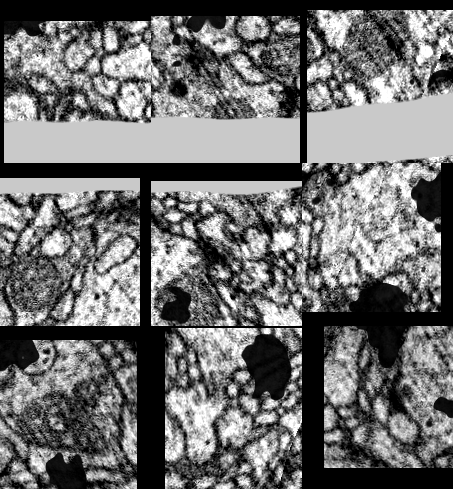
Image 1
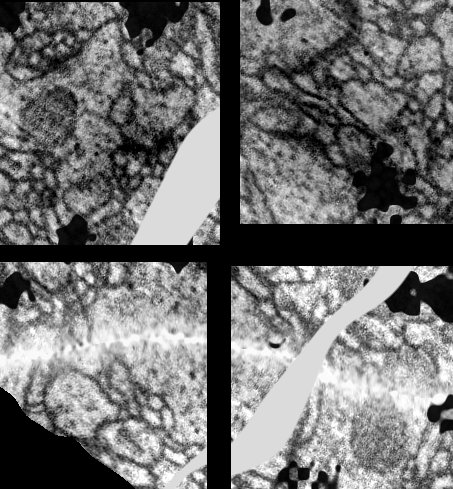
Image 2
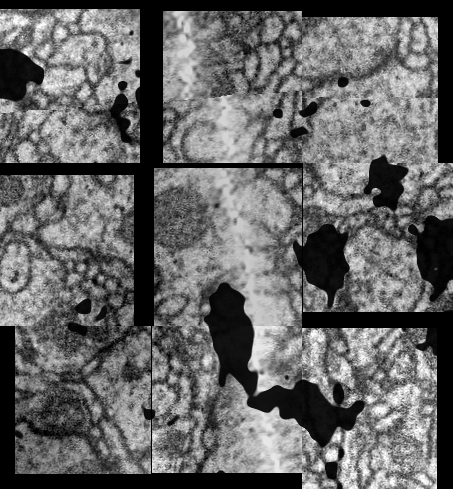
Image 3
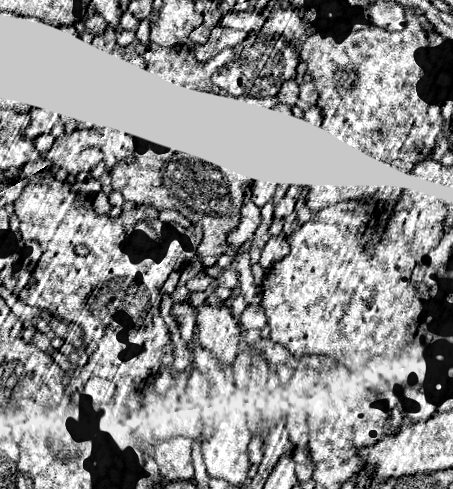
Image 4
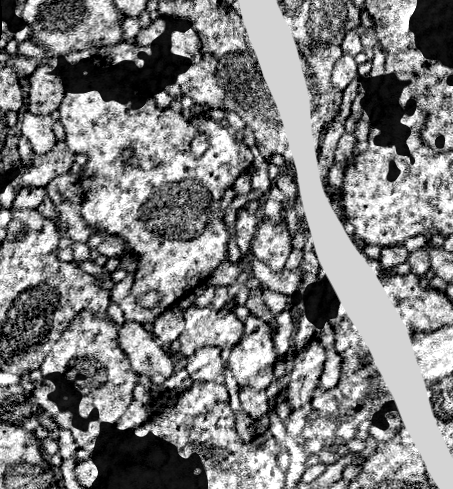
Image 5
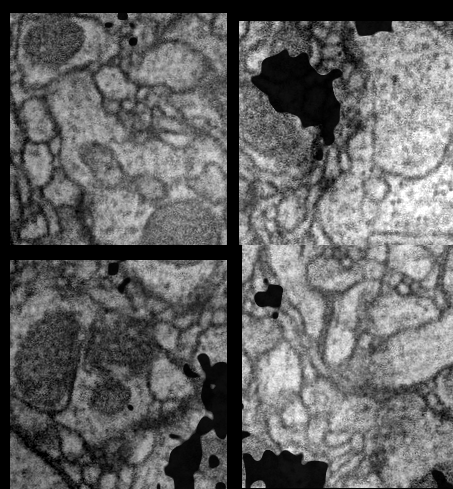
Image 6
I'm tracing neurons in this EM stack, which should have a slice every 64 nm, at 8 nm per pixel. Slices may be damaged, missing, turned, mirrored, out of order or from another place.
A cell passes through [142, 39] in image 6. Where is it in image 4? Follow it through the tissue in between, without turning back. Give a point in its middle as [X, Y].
[94, 25]

